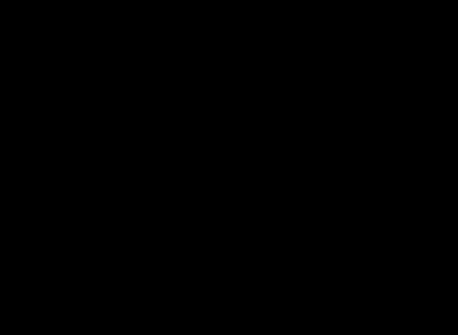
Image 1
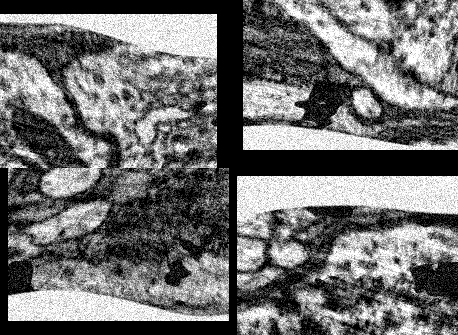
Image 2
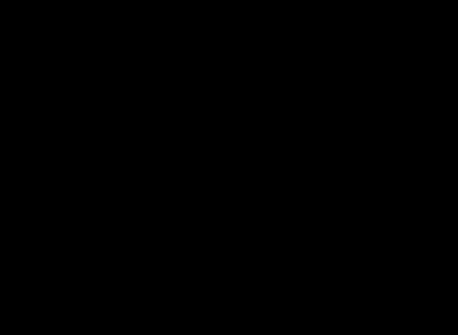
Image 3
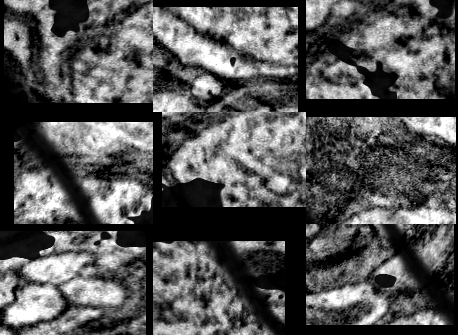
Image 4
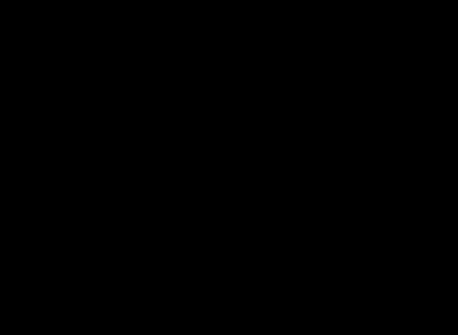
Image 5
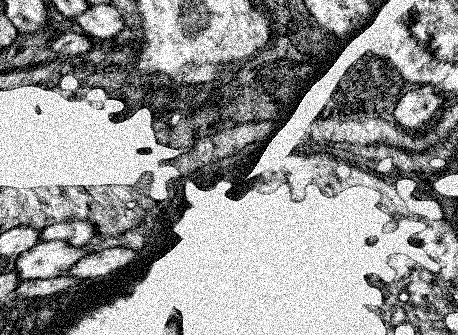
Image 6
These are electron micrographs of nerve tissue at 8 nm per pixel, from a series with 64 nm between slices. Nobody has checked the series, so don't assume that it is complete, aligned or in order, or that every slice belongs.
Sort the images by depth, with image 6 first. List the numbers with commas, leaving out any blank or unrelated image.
6, 2, 4

